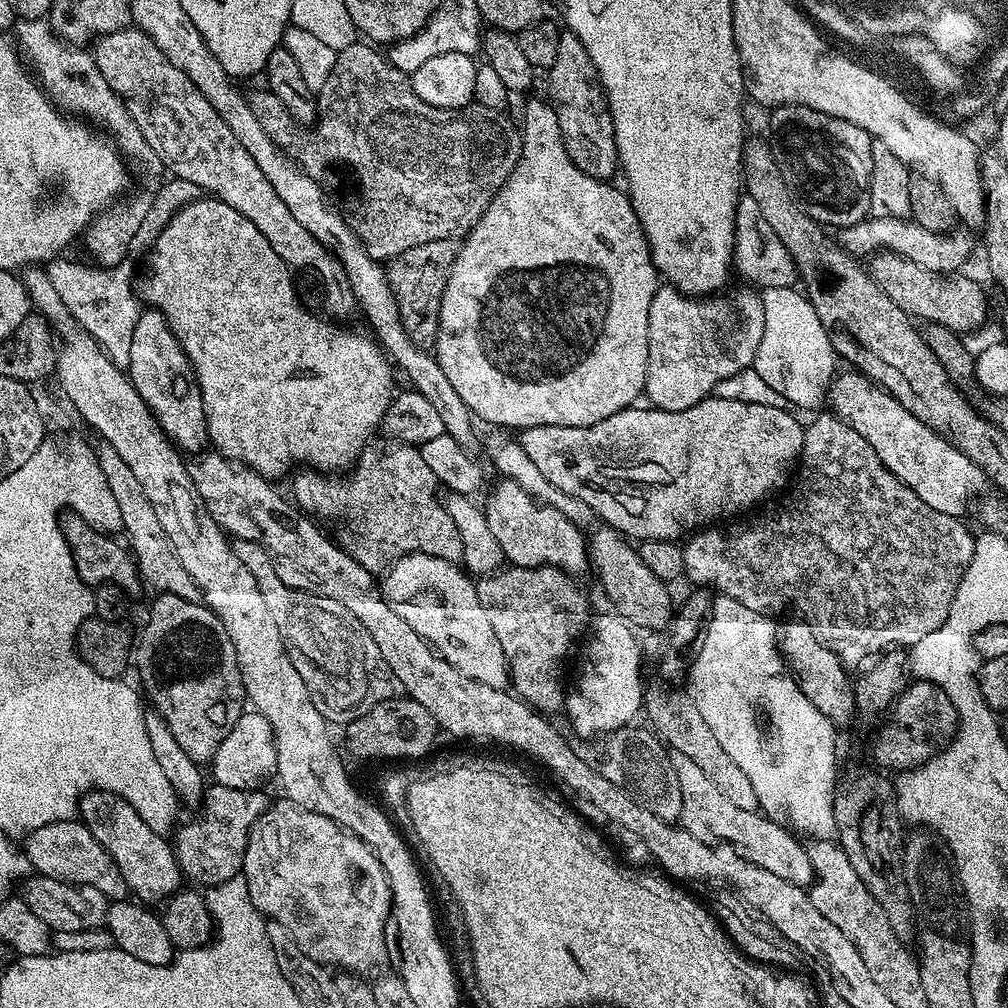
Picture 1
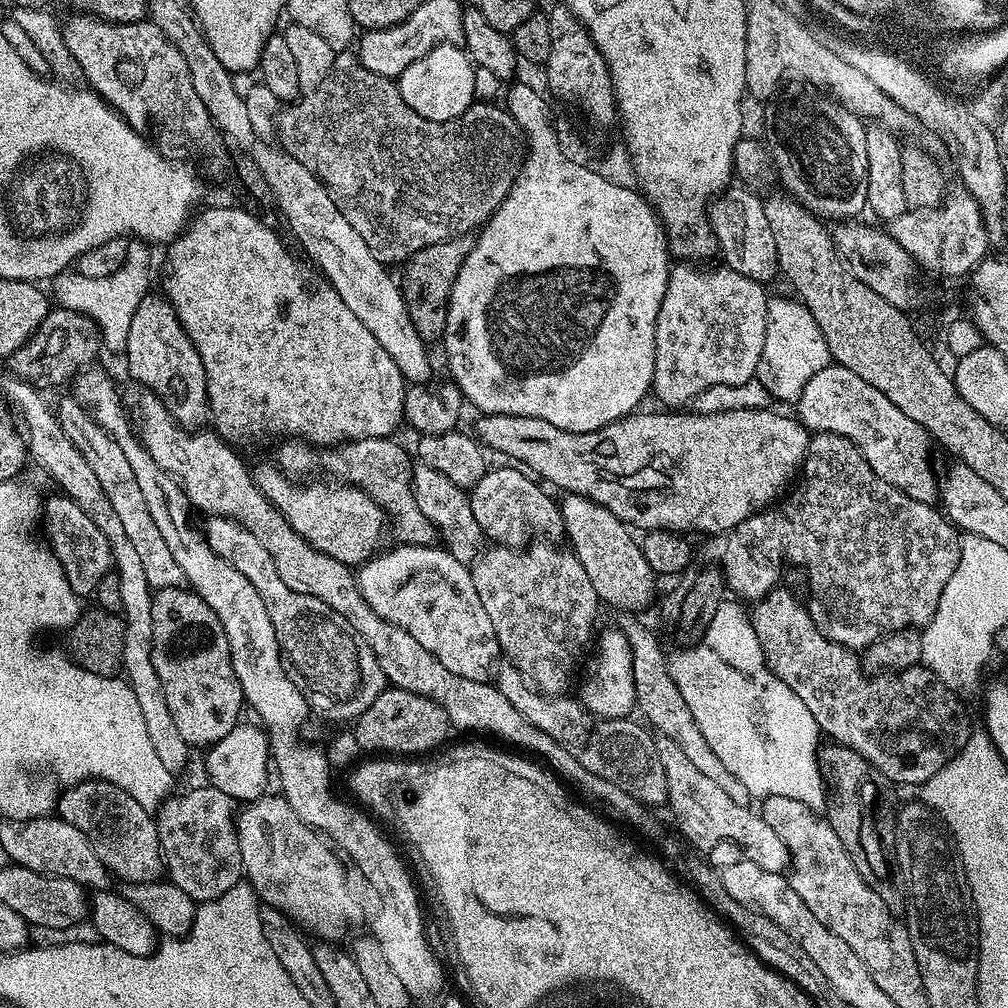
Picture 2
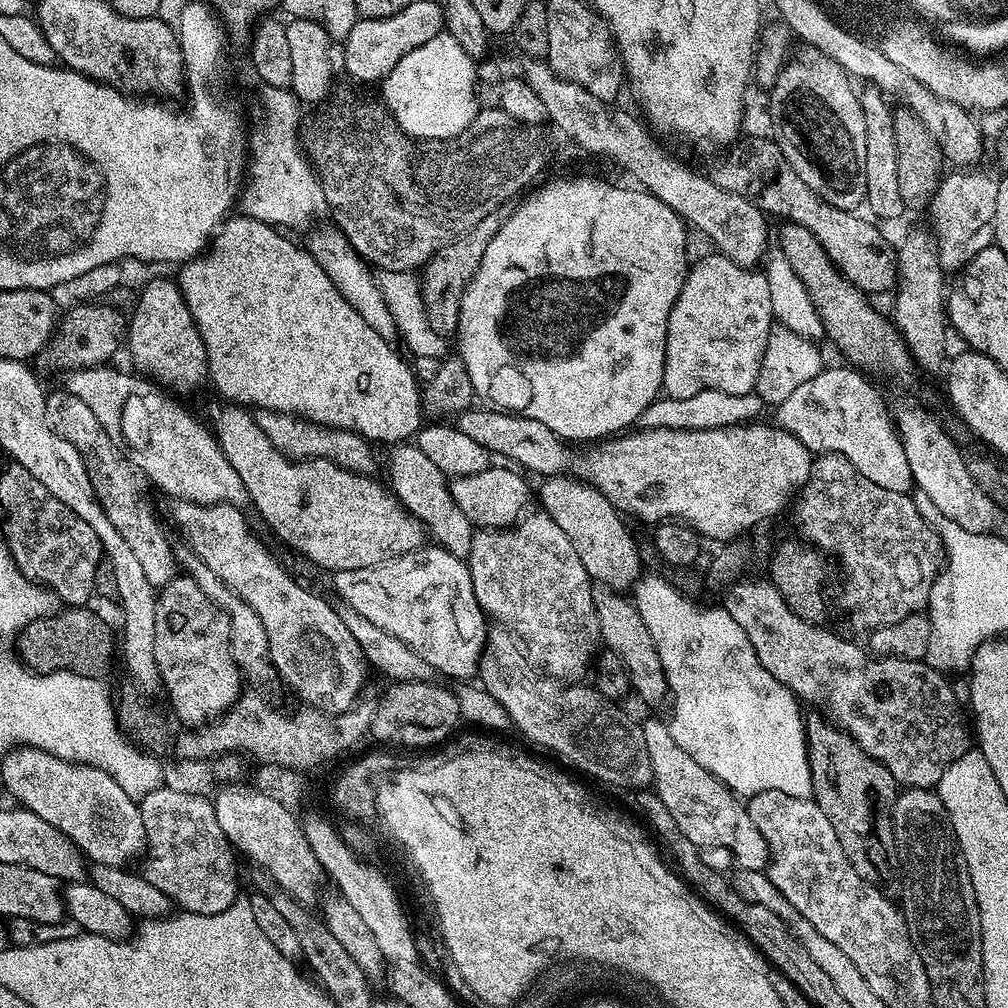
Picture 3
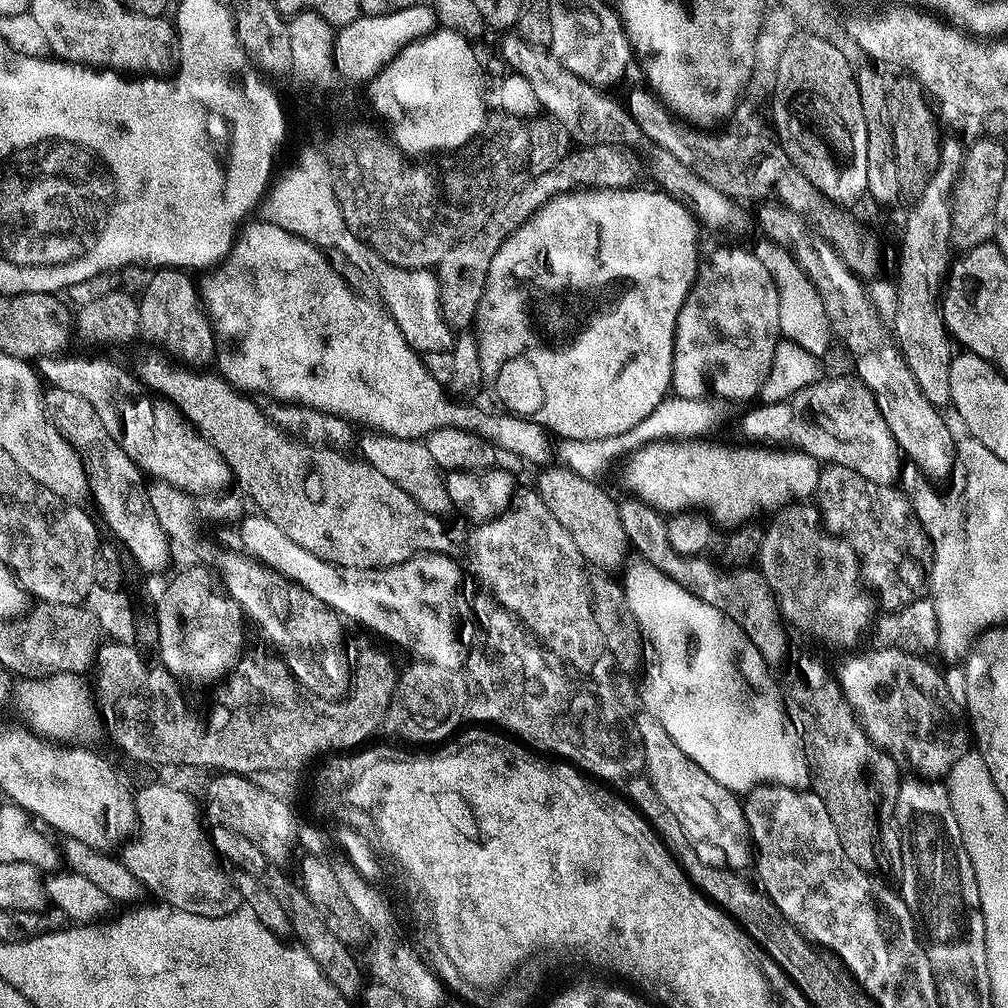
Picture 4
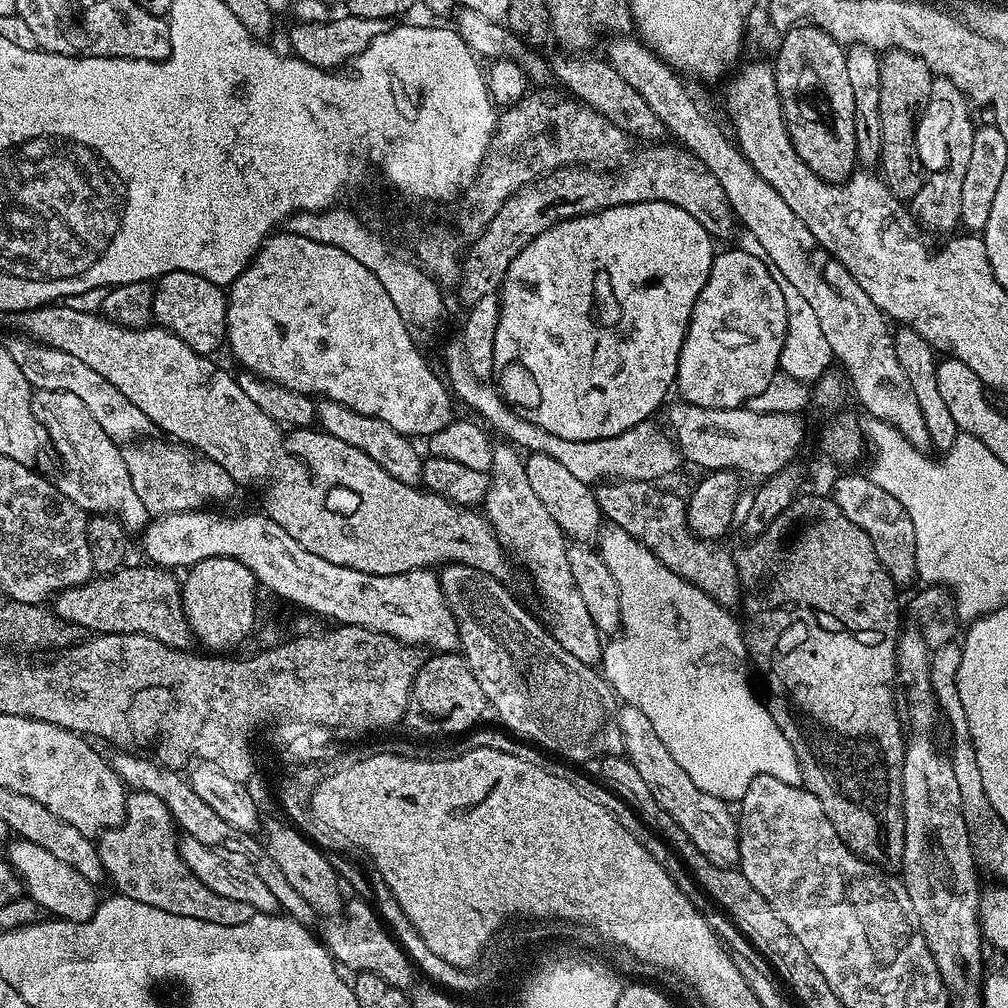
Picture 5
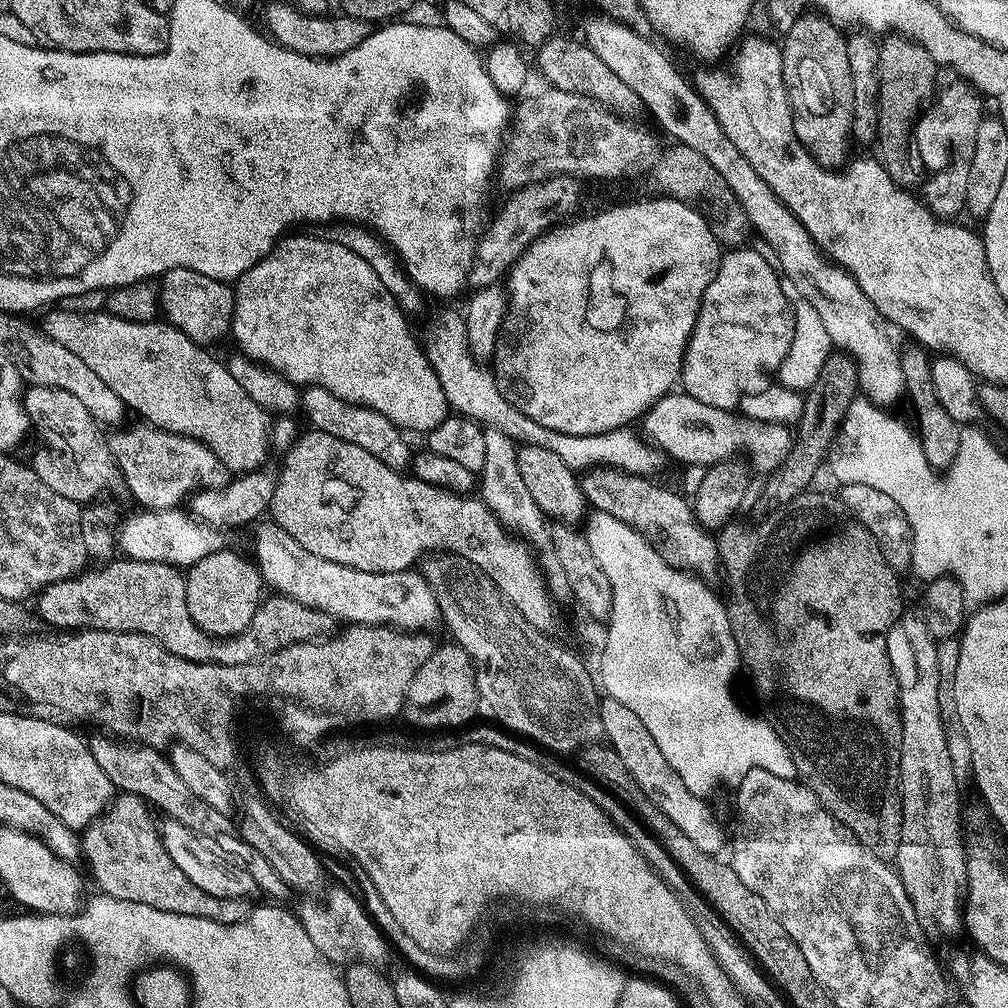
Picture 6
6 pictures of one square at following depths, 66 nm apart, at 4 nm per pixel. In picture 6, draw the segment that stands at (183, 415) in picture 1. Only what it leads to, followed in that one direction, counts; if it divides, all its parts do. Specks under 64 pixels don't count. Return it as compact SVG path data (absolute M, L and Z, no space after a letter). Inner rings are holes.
M175 268L164 273L159 286L163 319L182 330L186 338L201 346L212 346L215 340L231 333L236 305L236 293L231 283L206 278L206 274L198 274L198 270Z

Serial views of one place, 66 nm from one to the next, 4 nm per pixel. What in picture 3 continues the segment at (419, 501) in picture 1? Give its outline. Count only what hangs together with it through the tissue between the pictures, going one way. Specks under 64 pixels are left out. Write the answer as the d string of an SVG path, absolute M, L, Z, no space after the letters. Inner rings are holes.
M260 410L255 413L258 426L278 446L280 452L292 458L311 458L321 456L332 460L338 466L348 468L351 472L375 473L376 456L372 453L373 445L356 432L345 432L342 428L328 428L305 420L302 416L291 416L288 412Z

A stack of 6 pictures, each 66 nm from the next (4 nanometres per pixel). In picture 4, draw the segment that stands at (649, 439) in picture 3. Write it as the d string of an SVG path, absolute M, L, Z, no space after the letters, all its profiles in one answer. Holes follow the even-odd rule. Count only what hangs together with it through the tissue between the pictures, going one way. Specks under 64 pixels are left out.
M666 442L633 453L627 461L631 495L644 500L662 514L696 510L704 506L700 504L714 506L715 523L725 524L728 530L759 517L756 516L759 512L775 514L786 504L804 502L817 495L822 464L802 451L731 452L728 448L715 448L712 444L702 443L706 442Z

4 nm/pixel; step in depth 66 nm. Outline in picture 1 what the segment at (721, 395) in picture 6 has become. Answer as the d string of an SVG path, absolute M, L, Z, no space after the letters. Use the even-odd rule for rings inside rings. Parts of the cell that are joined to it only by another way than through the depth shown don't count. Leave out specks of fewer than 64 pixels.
M675 286L657 287L654 302L650 302L650 326L648 327L648 361L643 395L654 408L681 412L690 410L707 396L719 389L721 382L732 380L739 372L749 371L758 354L758 342L762 342L764 311L760 292L743 286L729 296L713 294L693 298Z

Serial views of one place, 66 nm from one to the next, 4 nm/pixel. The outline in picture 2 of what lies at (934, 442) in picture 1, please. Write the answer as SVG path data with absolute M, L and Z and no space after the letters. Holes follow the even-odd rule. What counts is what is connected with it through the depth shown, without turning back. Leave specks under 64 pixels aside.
M838 363L824 367L803 388L796 407L797 417L807 430L814 434L826 432L846 437L888 485L923 504L937 501L938 478L936 480L929 462L932 440L928 432L854 370Z

